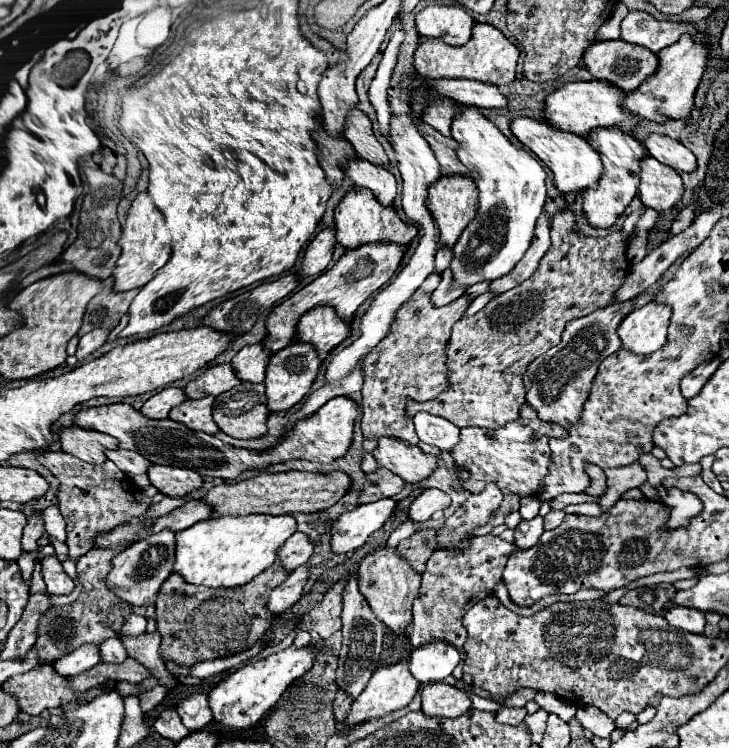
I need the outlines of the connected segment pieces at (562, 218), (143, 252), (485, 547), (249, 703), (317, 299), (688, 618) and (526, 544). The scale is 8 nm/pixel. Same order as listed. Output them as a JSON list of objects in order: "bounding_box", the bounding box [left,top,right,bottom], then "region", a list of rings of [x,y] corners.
[{"bounding_box":[407,209,629,429],"region":[[[559,209],[553,215],[551,227],[551,247],[539,263],[539,269],[523,281],[521,285],[493,297],[479,313],[473,317],[461,317],[451,333],[449,339],[449,373],[451,373],[451,389],[433,401],[409,401],[407,417],[411,419],[419,411],[427,411],[447,421],[455,423],[457,427],[487,427],[499,429],[509,421],[519,419],[519,411],[525,405],[525,387],[523,387],[523,373],[527,363],[543,355],[547,349],[561,341],[565,323],[577,317],[585,317],[597,309],[617,303],[617,289],[623,285],[629,261],[627,261],[627,247],[629,239],[623,229],[613,231],[607,237],[587,237],[577,231],[575,227],[575,213],[569,209]]]},{"bounding_box":[113,191,171,291],"region":[[[147,191],[139,193],[133,199],[131,209],[127,213],[127,221],[123,225],[119,245],[121,245],[123,253],[113,271],[117,291],[129,291],[129,289],[147,285],[155,277],[157,269],[161,265],[165,265],[167,259],[171,257],[171,235],[165,231],[165,217],[157,207],[153,207],[153,201],[149,199]]]},{"bounding_box":[409,533,515,649],"region":[[[489,533],[483,537],[469,539],[469,547],[465,547],[463,551],[433,551],[433,555],[427,561],[427,569],[421,575],[423,581],[419,589],[419,599],[415,599],[413,605],[413,623],[409,635],[411,645],[421,647],[425,643],[439,639],[461,649],[467,641],[467,631],[461,623],[465,611],[479,599],[485,599],[485,595],[493,593],[493,587],[501,579],[501,573],[513,549],[515,547],[511,543]]]},{"bounding_box":[209,645,315,731],"region":[[[307,645],[301,649],[287,647],[279,653],[273,653],[265,659],[259,659],[255,663],[249,663],[223,679],[211,693],[209,693],[209,707],[213,713],[213,721],[231,731],[243,731],[251,725],[255,725],[281,697],[281,693],[289,687],[289,683],[301,673],[305,673],[315,659],[315,645]]]},{"bounding_box":[265,243,403,353],"region":[[[367,243],[361,245],[357,249],[349,249],[345,251],[345,255],[325,273],[321,273],[317,279],[313,279],[309,285],[305,285],[303,289],[295,291],[293,295],[289,295],[287,299],[283,299],[279,305],[273,307],[273,311],[267,315],[267,331],[269,331],[269,339],[265,339],[265,347],[275,353],[283,347],[287,347],[289,343],[293,343],[293,325],[299,321],[299,317],[303,313],[307,313],[309,309],[317,307],[317,305],[329,305],[335,309],[335,313],[339,313],[339,319],[349,321],[355,313],[355,309],[375,291],[379,291],[399,269],[403,257],[403,247],[395,245],[395,243]]]},{"bounding_box":[665,607,705,633],"region":[[[671,607],[665,615],[669,625],[675,629],[683,629],[689,633],[703,633],[705,629],[705,615],[697,609],[685,609],[685,607]]]},{"bounding_box":[515,515,545,549],"region":[[[541,515],[533,517],[531,521],[521,519],[521,523],[515,527],[515,543],[517,543],[517,547],[519,549],[533,547],[539,541],[539,537],[543,535],[543,531],[545,529],[543,529],[543,517]]]}]

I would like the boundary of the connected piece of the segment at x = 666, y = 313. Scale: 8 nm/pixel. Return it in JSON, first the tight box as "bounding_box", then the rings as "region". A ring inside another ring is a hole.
{"bounding_box":[619,303,671,353],"region":[[[647,303],[635,309],[619,325],[619,337],[623,347],[633,353],[653,353],[661,349],[667,341],[667,327],[671,319],[671,309],[667,305]]]}

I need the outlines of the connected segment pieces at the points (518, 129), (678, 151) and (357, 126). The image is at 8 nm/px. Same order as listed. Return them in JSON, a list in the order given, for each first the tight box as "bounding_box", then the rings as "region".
[{"bounding_box":[511,117,603,193],"region":[[[525,117],[515,119],[511,123],[511,131],[525,147],[529,147],[553,171],[555,185],[561,193],[569,193],[569,191],[579,193],[585,189],[593,189],[599,183],[599,179],[603,175],[601,155],[589,145],[589,141],[585,137],[567,133],[567,131],[559,131],[553,125],[549,125],[547,121],[525,119]]]},{"bounding_box":[645,133,697,173],"region":[[[651,133],[645,139],[645,149],[649,151],[651,157],[659,159],[661,163],[673,167],[679,173],[691,173],[697,167],[695,155],[681,145],[679,141],[667,137],[667,135],[659,135],[659,133]]]},{"bounding_box":[345,109,387,165],"region":[[[353,109],[349,115],[349,125],[345,127],[345,139],[355,147],[357,155],[373,165],[387,165],[387,155],[381,147],[381,143],[375,139],[371,129],[371,119],[359,111]]]}]

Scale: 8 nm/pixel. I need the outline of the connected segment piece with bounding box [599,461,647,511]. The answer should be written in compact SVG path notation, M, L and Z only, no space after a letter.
M639 461L625 467L605 469L605 475L607 475L607 491L599 499L599 505L603 507L603 511L613 507L627 489L641 487L647 481L647 471Z

